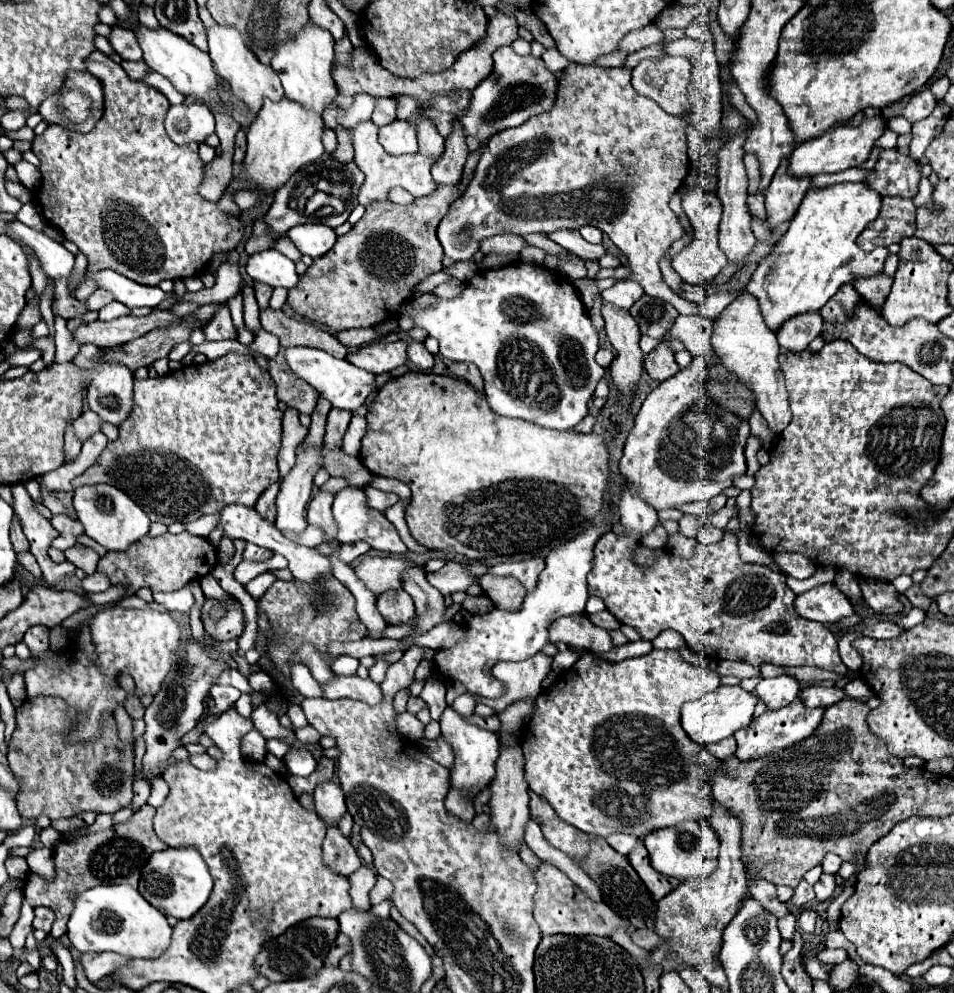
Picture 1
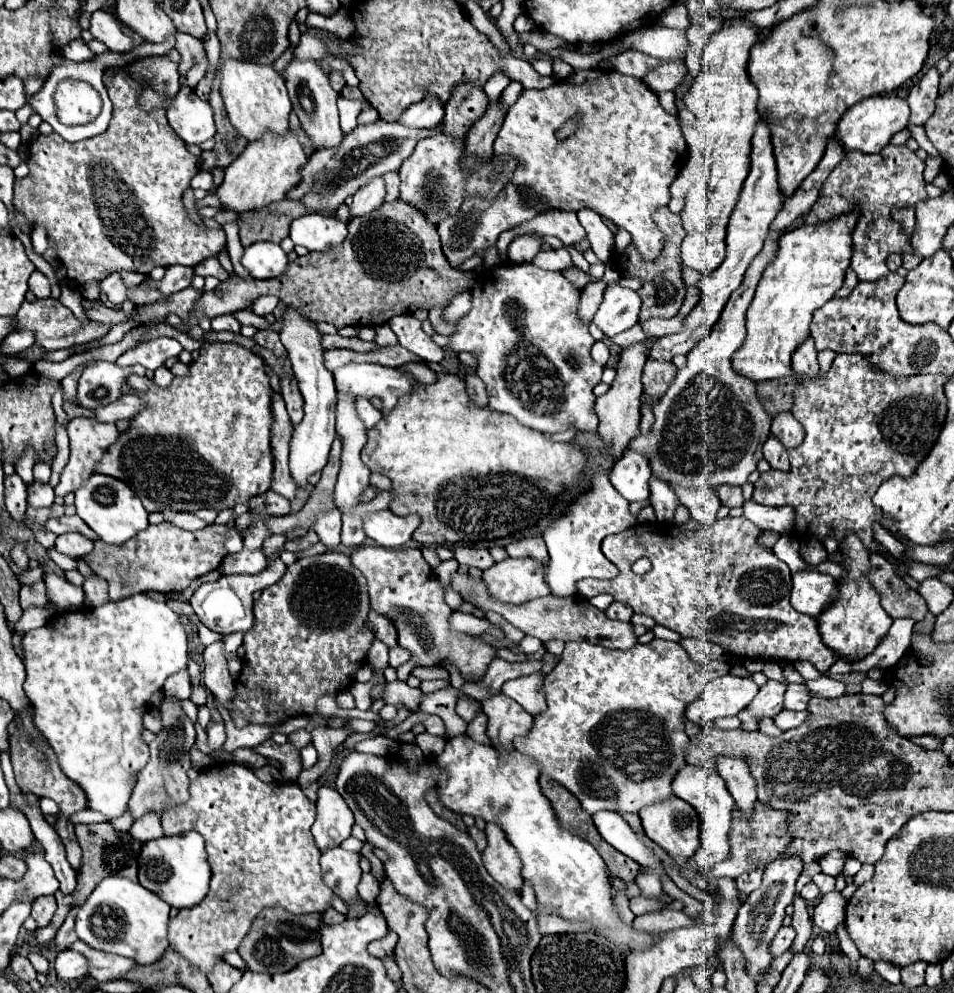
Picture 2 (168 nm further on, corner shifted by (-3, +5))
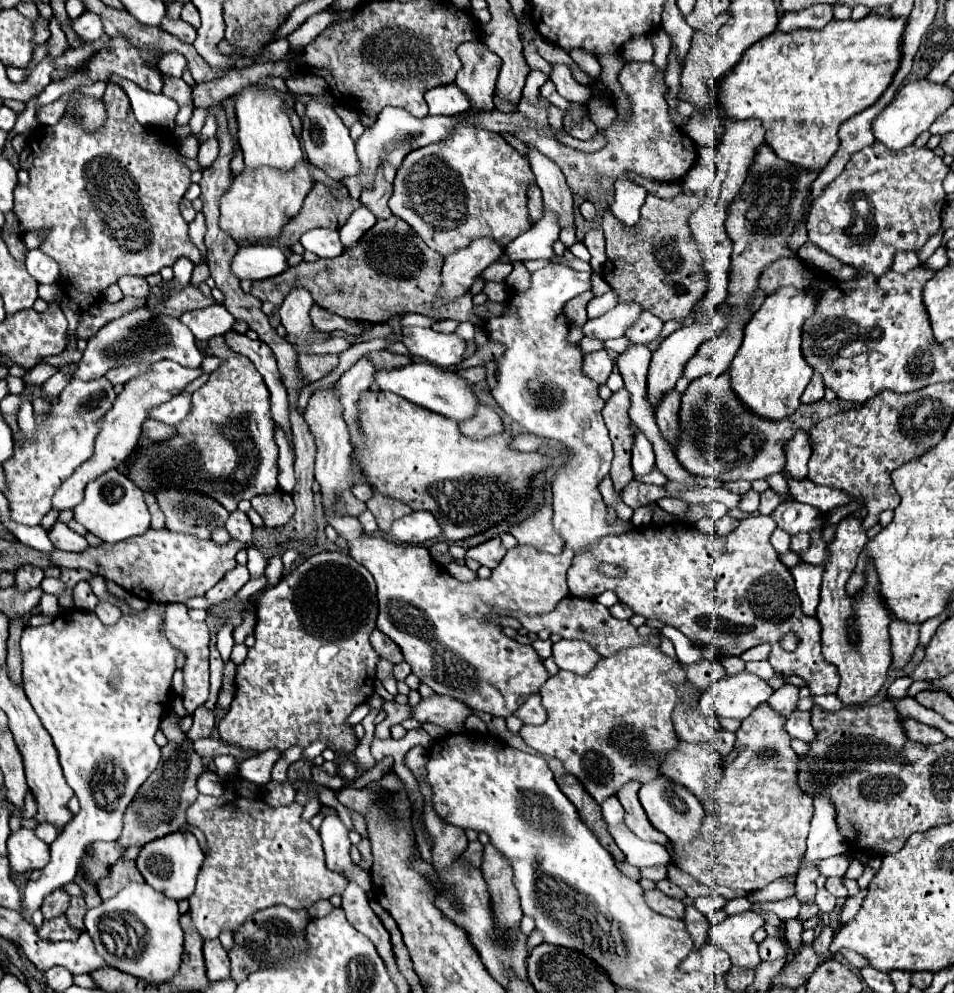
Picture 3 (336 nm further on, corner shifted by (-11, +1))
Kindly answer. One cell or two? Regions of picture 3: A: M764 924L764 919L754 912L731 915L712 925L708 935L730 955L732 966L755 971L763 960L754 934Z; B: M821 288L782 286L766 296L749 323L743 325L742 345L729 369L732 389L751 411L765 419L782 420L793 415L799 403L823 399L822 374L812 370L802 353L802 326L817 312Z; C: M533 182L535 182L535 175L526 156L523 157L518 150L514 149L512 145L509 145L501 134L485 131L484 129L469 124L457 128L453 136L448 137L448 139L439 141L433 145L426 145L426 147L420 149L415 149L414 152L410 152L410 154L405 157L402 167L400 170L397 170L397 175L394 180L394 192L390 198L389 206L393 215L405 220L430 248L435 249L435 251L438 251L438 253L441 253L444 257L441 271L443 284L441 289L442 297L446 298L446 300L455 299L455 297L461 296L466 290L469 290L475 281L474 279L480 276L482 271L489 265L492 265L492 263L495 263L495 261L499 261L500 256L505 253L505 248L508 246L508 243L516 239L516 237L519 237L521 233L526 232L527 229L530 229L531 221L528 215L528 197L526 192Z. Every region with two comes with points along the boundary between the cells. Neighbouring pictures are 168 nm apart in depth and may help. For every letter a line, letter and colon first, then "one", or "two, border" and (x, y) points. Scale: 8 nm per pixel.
A: one
B: two, border (813, 370), (801, 393), (801, 401)
C: two, border (504, 248), (494, 238), (487, 235), (475, 238), (467, 245), (462, 245), (443, 256)

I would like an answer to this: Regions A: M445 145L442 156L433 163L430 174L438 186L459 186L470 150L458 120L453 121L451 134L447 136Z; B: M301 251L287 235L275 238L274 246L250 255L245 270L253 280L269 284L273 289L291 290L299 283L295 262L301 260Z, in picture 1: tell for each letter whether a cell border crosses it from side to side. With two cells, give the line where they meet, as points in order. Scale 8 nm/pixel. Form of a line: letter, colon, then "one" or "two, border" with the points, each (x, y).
A: one
B: two, border (271, 247), (280, 251), (294, 262)

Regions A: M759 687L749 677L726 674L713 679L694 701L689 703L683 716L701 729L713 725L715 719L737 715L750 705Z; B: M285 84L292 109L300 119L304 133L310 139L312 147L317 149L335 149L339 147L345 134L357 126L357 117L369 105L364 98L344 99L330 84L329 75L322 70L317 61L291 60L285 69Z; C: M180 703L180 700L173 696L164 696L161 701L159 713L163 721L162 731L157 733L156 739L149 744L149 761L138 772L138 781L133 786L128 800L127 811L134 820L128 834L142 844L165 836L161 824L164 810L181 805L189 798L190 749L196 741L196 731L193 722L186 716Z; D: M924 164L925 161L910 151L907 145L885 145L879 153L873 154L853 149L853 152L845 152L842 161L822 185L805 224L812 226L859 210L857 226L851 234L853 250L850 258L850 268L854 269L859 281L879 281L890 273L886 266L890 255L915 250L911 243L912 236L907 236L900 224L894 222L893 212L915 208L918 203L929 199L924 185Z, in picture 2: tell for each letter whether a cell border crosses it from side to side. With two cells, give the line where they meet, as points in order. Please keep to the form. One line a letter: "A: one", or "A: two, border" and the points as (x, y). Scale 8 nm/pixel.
A: one
B: two, border (339, 95), (335, 100), (335, 105), (338, 111), (338, 123), (344, 134)
C: two, border (160, 818), (153, 812), (147, 812), (134, 821)
D: one

